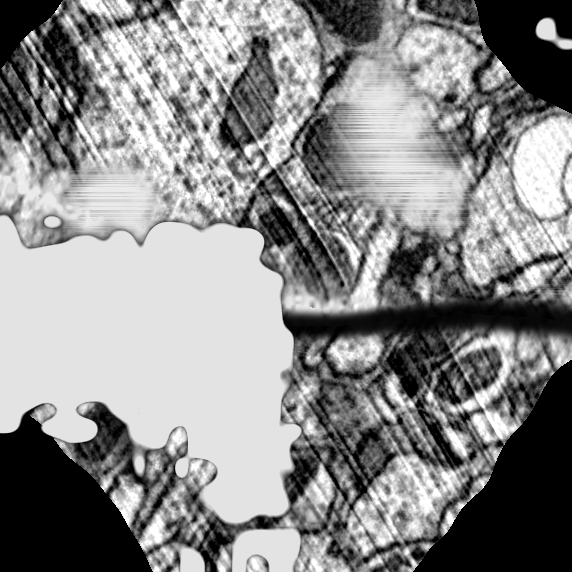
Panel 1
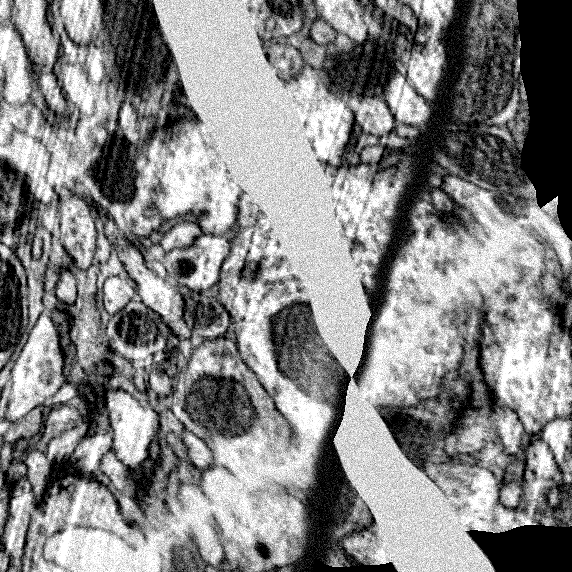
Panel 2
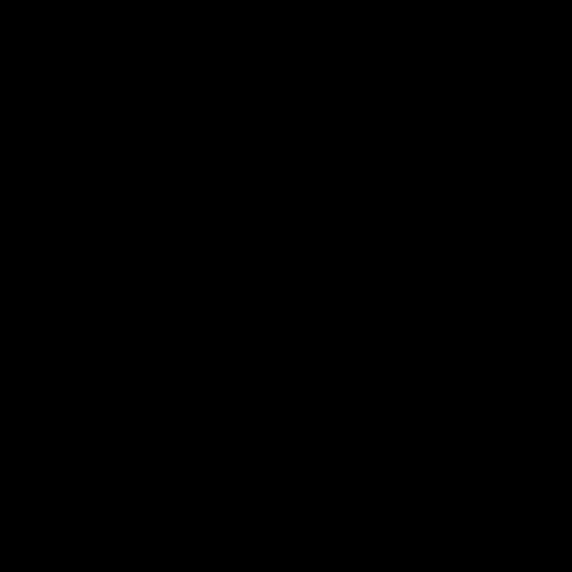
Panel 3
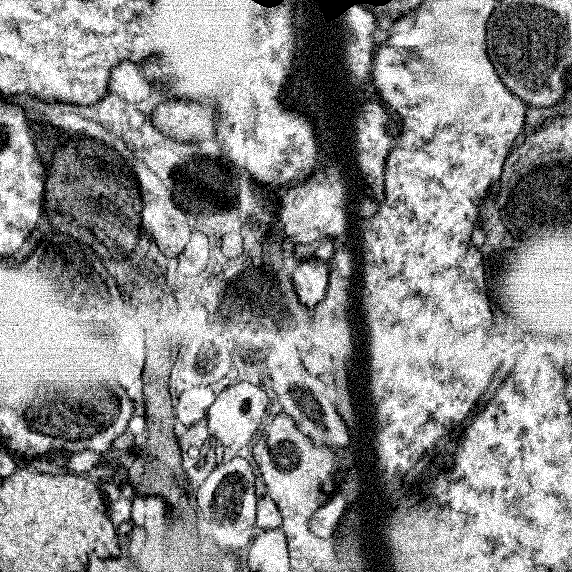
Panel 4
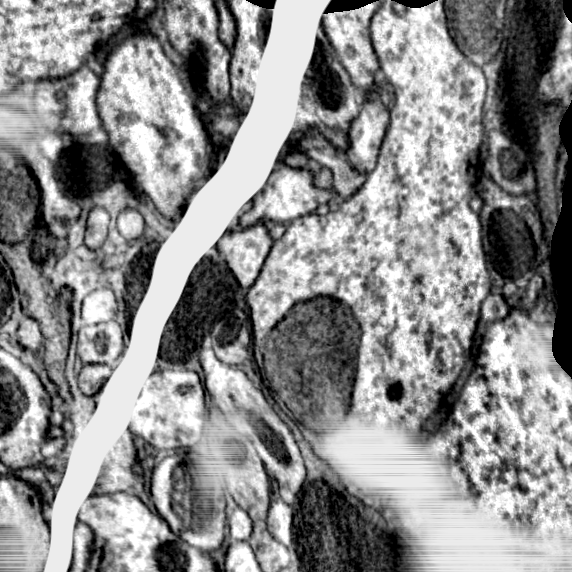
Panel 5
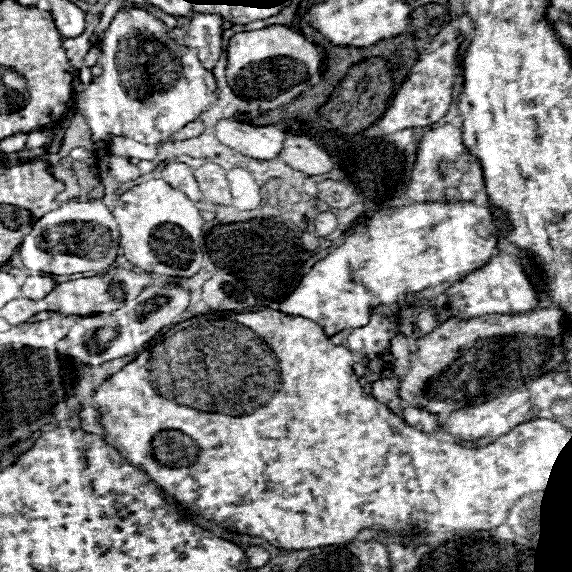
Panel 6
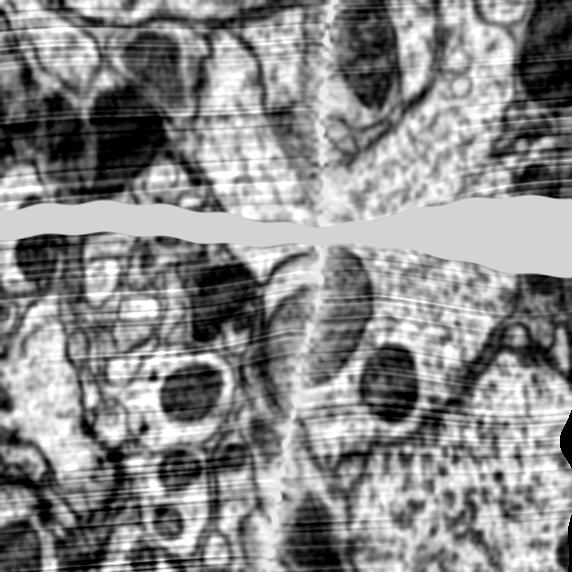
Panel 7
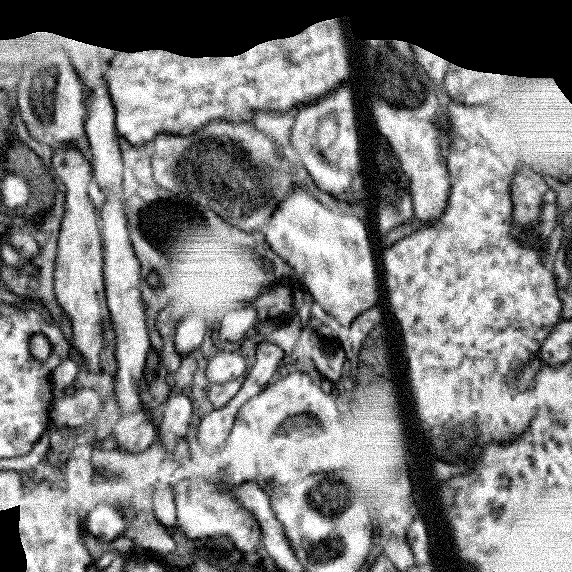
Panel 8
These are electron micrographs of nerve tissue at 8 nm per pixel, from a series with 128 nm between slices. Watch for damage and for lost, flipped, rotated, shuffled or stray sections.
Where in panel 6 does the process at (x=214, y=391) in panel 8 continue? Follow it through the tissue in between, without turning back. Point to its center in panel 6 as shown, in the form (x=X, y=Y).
(x=213, y=182)

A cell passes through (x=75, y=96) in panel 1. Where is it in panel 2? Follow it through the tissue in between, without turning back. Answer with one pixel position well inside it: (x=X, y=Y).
(x=442, y=202)

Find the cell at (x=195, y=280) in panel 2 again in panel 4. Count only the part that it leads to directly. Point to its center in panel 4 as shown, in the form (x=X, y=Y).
(x=311, y=279)

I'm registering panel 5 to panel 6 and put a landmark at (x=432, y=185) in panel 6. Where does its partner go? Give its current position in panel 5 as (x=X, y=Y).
(x=92, y=116)

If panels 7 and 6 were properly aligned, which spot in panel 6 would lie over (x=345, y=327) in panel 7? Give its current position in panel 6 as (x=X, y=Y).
(x=215, y=393)

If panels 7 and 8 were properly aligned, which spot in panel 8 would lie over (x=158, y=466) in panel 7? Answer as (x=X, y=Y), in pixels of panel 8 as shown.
(x=298, y=501)

